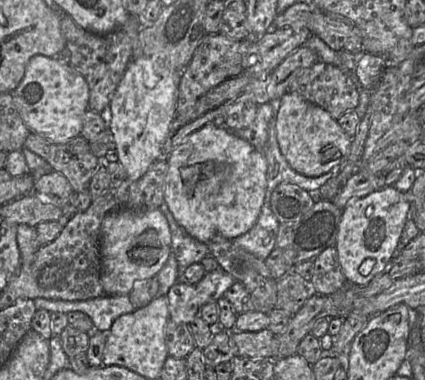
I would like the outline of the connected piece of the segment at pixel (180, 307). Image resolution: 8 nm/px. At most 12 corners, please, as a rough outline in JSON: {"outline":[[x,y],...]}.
{"outline":[[195,285],[168,294],[169,321],[190,325],[200,314]]}

